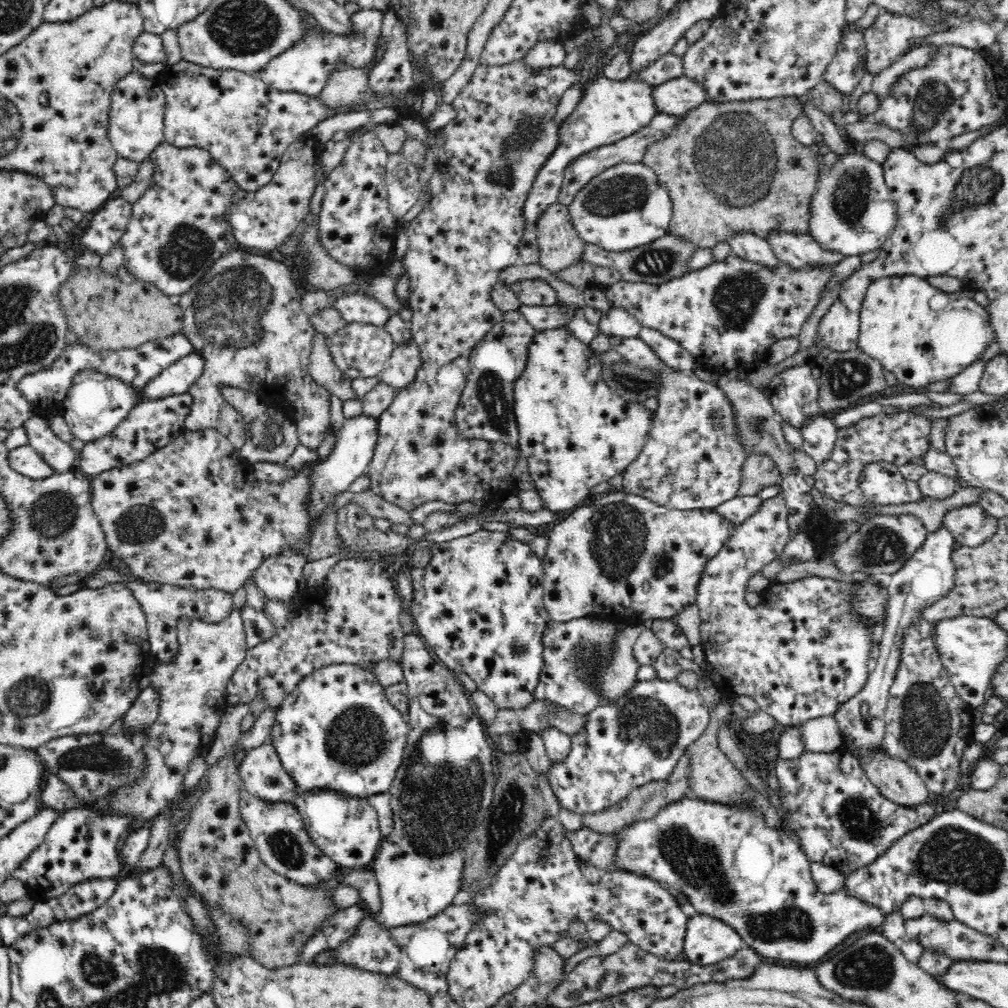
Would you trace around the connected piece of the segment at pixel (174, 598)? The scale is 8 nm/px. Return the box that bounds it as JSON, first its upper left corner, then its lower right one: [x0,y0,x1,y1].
[83,568,236,665]

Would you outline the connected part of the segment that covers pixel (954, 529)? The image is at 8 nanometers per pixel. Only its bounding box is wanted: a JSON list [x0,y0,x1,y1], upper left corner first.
[941,502,998,548]

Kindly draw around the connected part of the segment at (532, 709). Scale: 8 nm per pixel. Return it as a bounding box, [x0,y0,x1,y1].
[485,698,586,739]

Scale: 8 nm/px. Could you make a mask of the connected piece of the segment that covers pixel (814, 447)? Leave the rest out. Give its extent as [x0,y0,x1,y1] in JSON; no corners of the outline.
[800,415,837,463]

